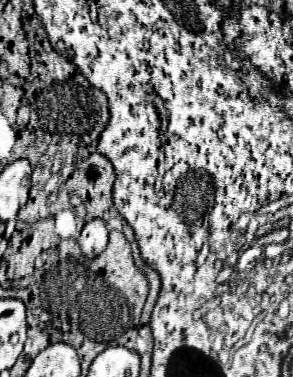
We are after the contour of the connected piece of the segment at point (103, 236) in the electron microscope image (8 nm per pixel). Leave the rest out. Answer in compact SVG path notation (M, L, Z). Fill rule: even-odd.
M103 219L87 221L81 235L79 235L79 245L89 259L97 257L107 247L107 225L105 225L105 221Z

